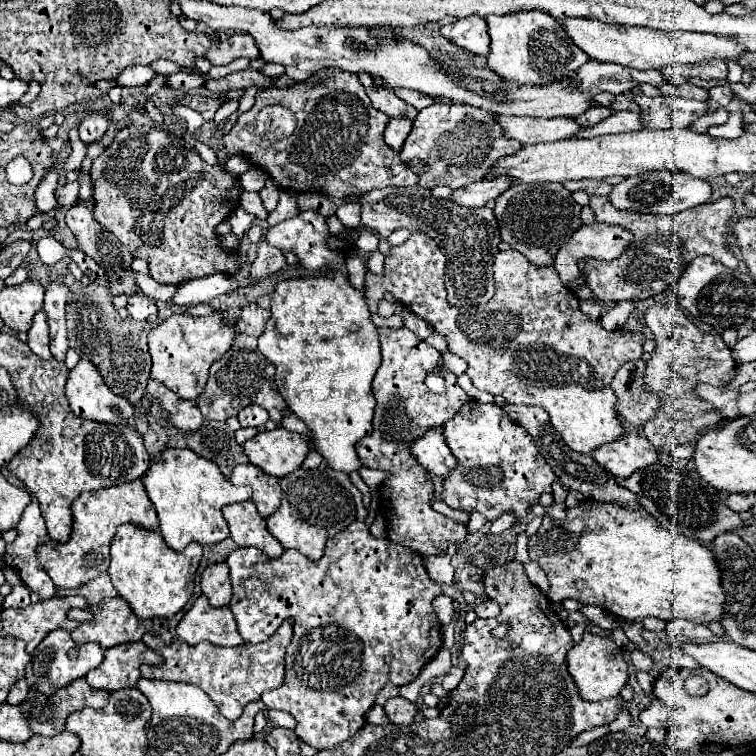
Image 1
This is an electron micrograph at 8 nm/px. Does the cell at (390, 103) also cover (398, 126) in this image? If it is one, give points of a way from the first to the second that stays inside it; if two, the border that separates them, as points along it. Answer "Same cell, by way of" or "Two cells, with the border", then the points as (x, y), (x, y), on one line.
Two cells, with the border (390, 118), (403, 116), (408, 117), (412, 120)

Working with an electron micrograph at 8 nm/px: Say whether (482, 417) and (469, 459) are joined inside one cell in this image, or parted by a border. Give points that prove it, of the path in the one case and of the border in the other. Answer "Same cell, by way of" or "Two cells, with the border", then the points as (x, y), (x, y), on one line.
Same cell, by way of (472, 453), (474, 461)

